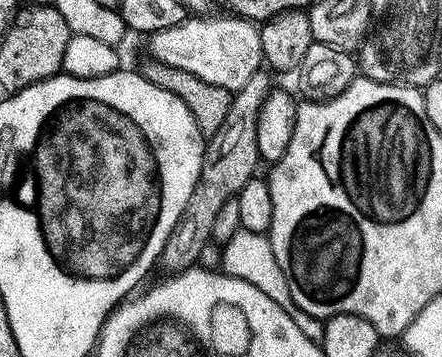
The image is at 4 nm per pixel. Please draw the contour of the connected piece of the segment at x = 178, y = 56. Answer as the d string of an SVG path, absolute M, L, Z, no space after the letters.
M188 17L184 22L174 25L170 29L162 29L154 32L153 35L147 36L146 43L148 43L148 55L151 58L162 61L166 65L174 65L176 69L186 69L186 73L194 73L194 77L202 77L202 81L210 81L210 85L222 85L222 89L235 92L242 89L242 85L246 85L246 81L250 81L250 77L254 77L254 73L261 70L264 63L262 41L260 40L260 27L255 22L239 17L224 17L228 19L204 19L208 17Z

